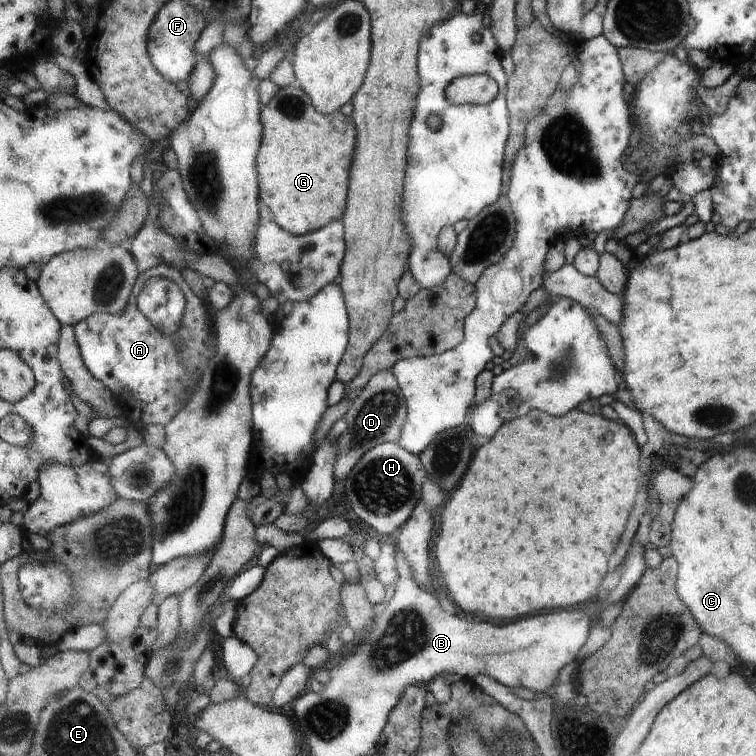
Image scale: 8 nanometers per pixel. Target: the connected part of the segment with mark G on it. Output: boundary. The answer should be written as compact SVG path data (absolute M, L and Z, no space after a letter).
M300 84L297 86L290 86L279 88L279 92L270 100L269 103L262 106L262 121L264 126L264 135L262 138L262 148L258 154L258 171L259 171L259 184L260 184L260 200L261 205L267 205L274 214L275 222L283 227L287 232L295 236L302 237L303 235L314 233L324 226L331 224L333 221L342 220L346 214L348 207L348 194L350 192L350 172L354 162L354 154L358 144L358 130L352 117L348 117L343 111L337 111L331 114L323 114L316 108L311 97L307 94L306 90Z

